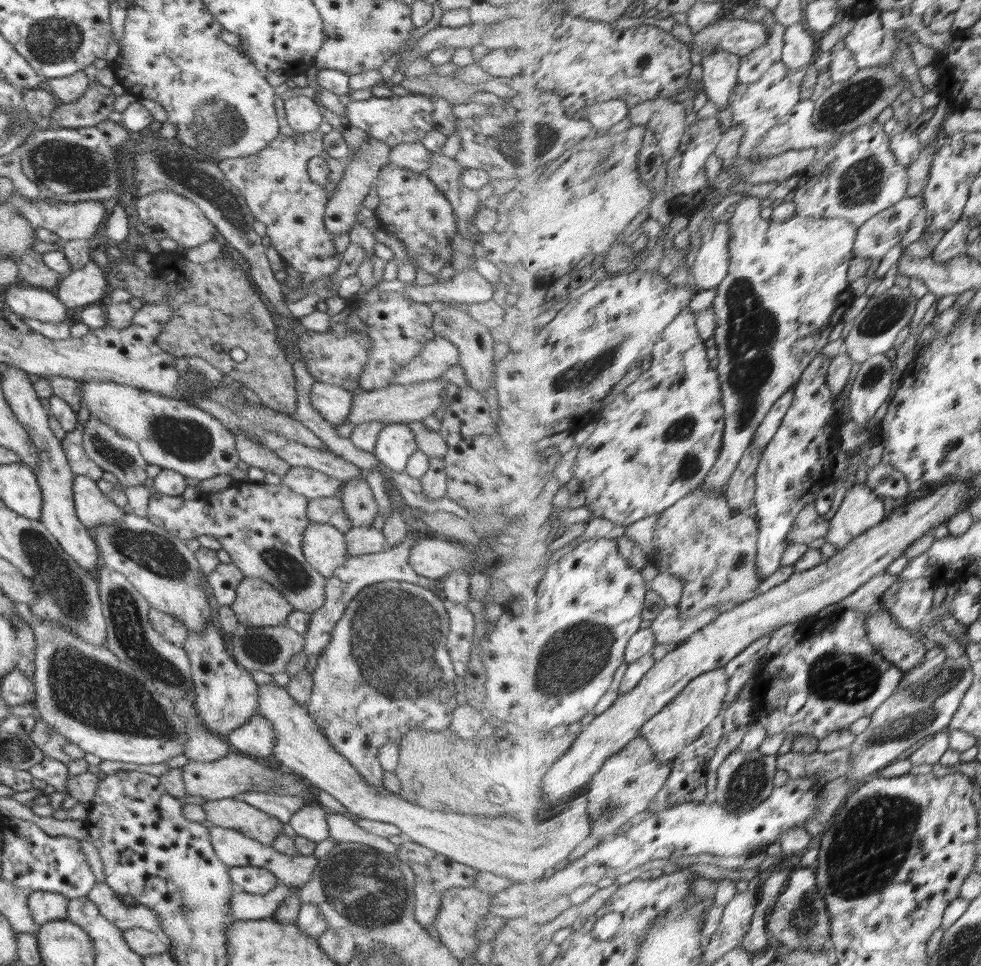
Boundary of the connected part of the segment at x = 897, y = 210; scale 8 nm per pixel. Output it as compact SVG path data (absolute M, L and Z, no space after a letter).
M924 195L906 198L892 206L885 213L874 216L865 226L859 228L854 248L854 258L883 259L890 250L904 240L910 224L923 208L926 209Z

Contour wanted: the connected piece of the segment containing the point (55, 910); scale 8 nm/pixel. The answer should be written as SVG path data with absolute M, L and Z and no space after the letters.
M44 890L31 891L28 895L28 910L36 927L48 921L66 918L68 899L62 894Z

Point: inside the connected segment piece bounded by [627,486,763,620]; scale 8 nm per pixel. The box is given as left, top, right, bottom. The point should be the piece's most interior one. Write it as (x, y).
(714, 548)

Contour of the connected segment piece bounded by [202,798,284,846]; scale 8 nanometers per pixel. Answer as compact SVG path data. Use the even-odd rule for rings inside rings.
M236 798L207 801L202 810L214 826L240 831L264 845L272 845L274 837L284 832L284 822Z

